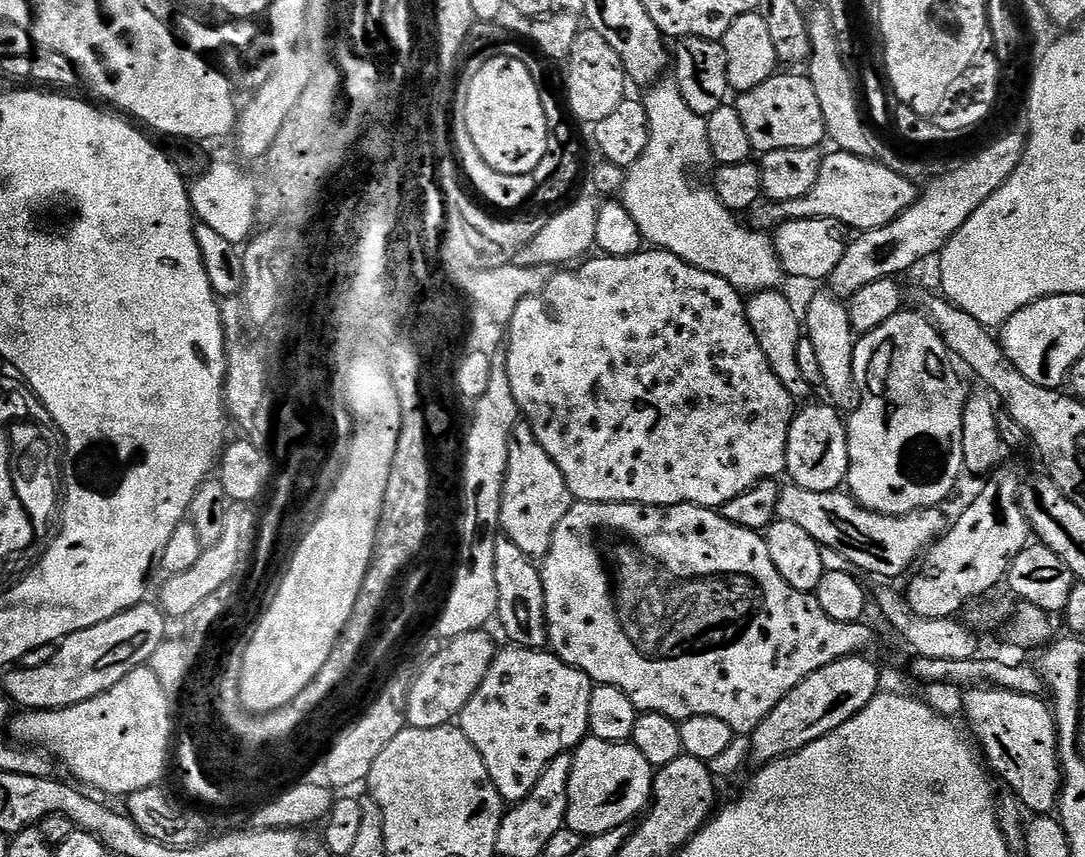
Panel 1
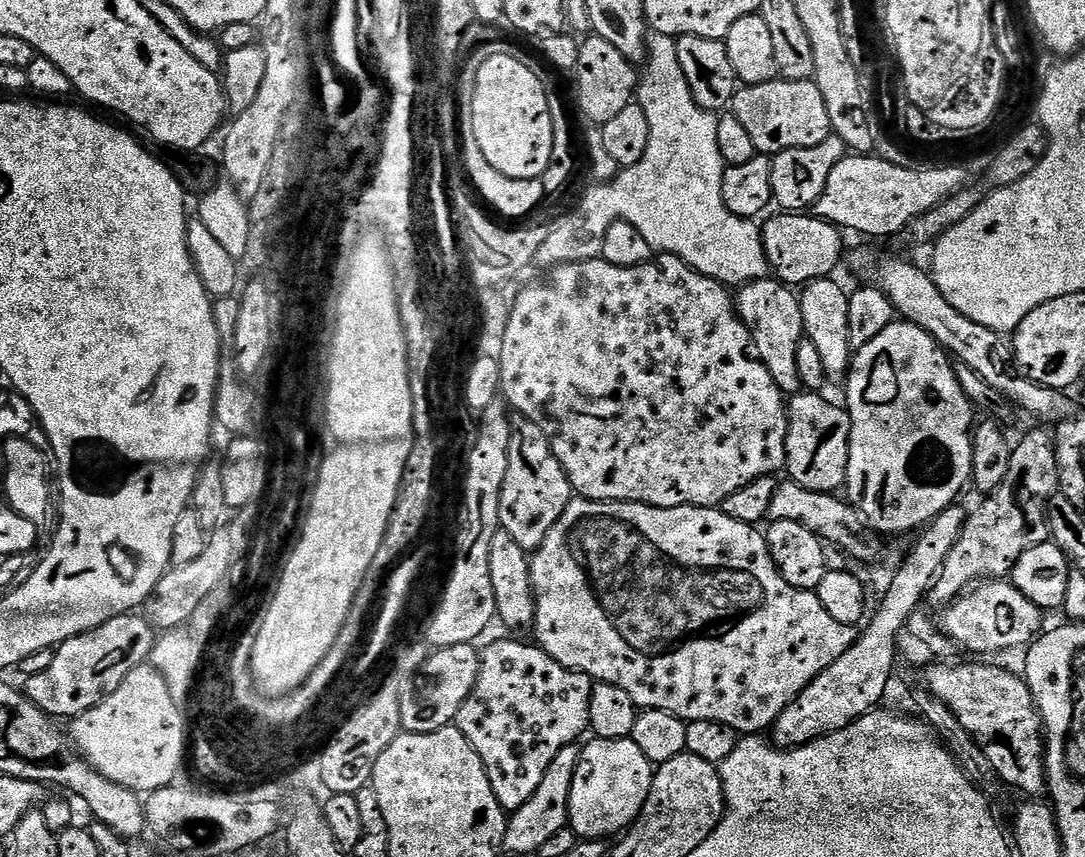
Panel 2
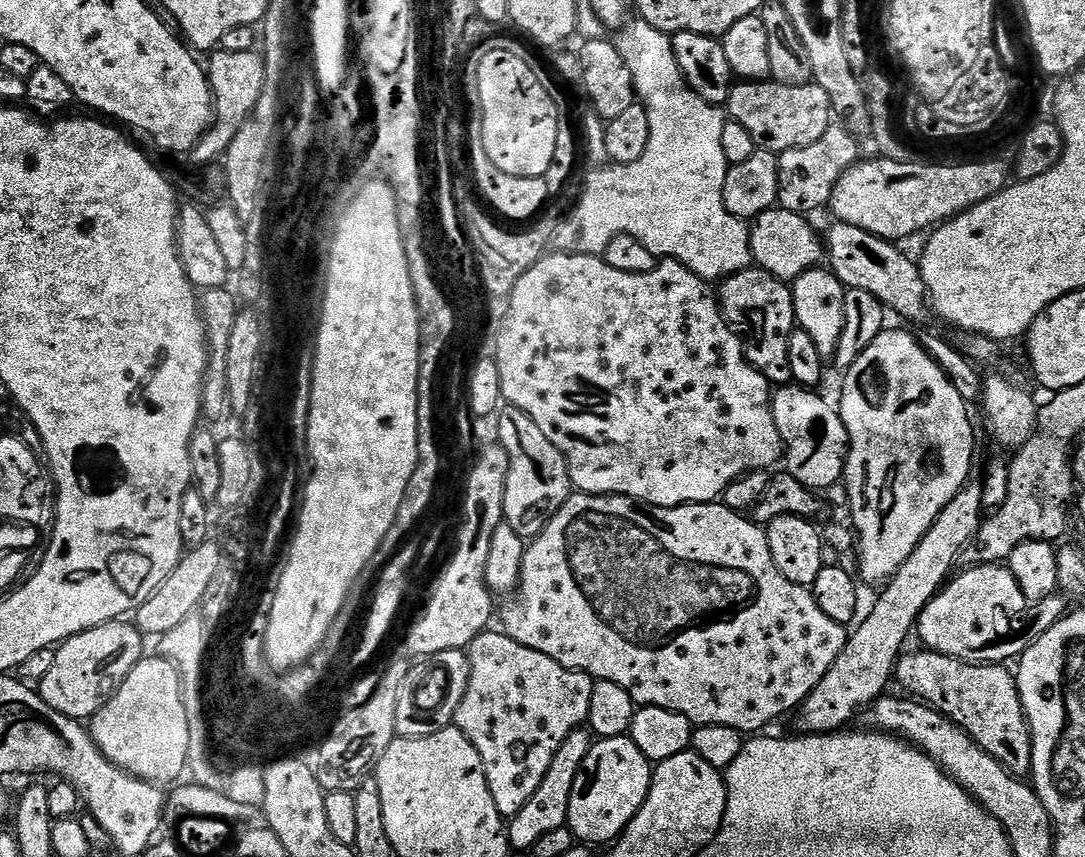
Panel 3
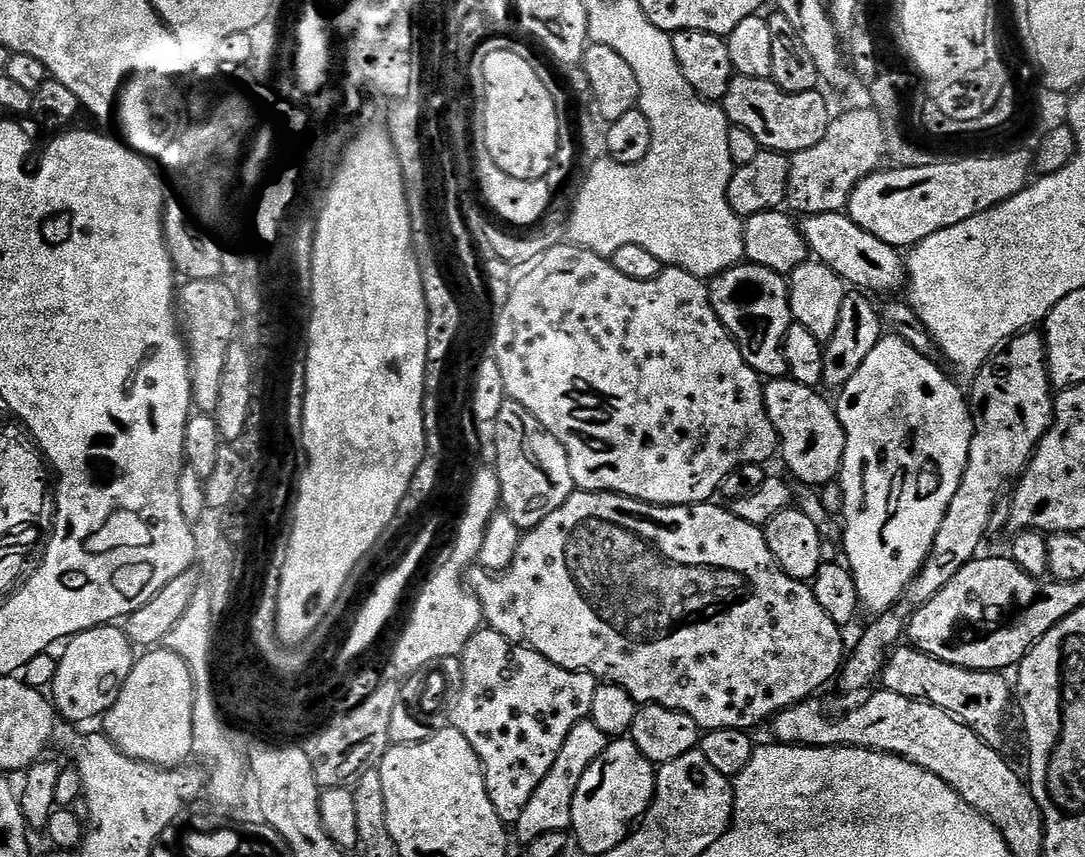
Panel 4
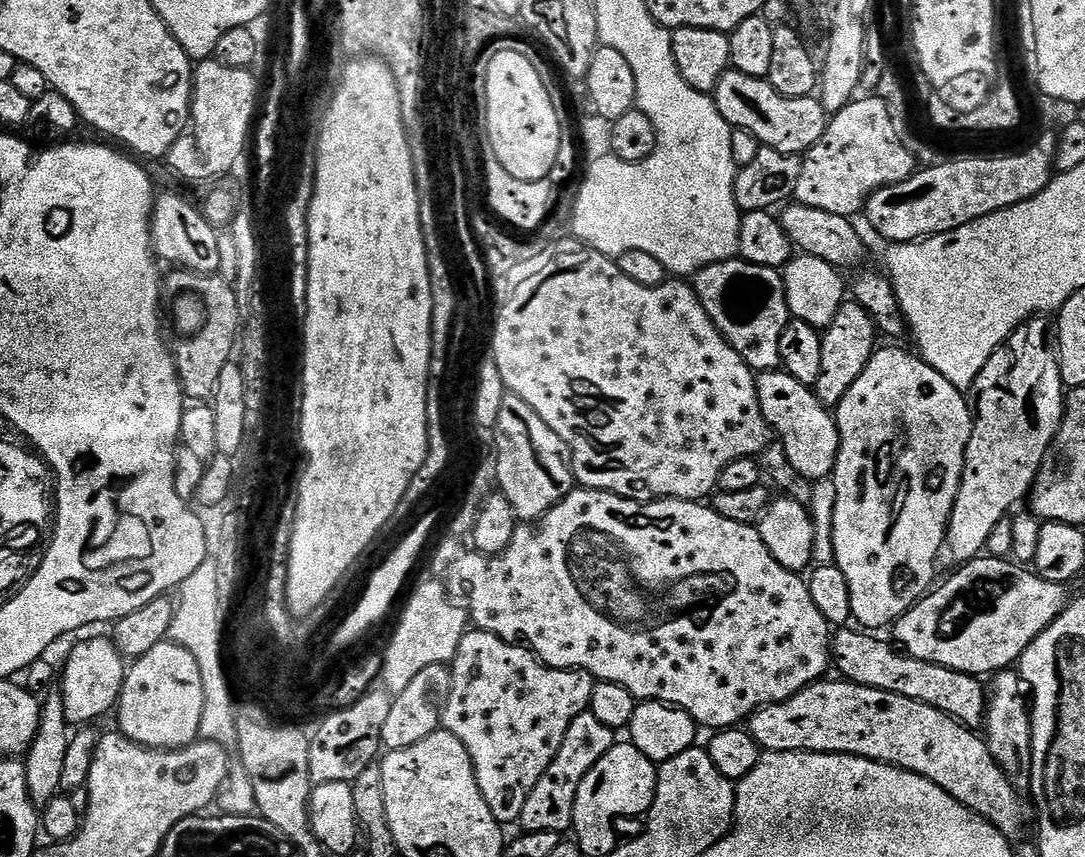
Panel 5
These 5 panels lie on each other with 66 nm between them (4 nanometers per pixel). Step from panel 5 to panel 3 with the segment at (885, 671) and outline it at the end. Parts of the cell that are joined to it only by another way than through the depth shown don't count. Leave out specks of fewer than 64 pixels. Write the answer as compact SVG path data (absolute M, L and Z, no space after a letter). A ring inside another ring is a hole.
M919 651L913 656L901 655L900 661L896 663L895 683L909 688L913 697L923 698L936 711L948 717L951 723L967 732L968 737L982 750L986 750L986 754L995 758L1011 776L1027 777L1032 770L1032 732L1028 729L1028 720L1024 716L1015 675L1011 671L1007 672L1004 664L968 664L965 660L943 656L941 652Z

